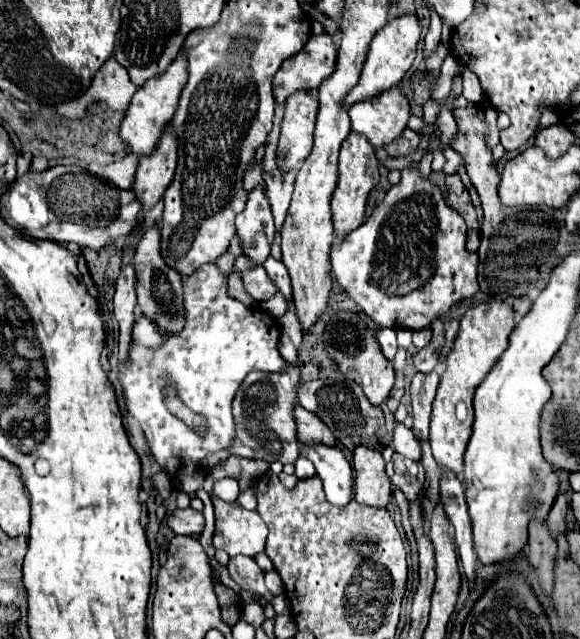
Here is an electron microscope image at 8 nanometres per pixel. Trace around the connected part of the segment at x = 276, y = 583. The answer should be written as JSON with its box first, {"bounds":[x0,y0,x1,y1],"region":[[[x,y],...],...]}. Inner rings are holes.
{"bounds":[265,569,284,595],"region":[[[275,569],[265,573],[265,585],[273,595],[278,595],[284,590],[282,579]]]}

